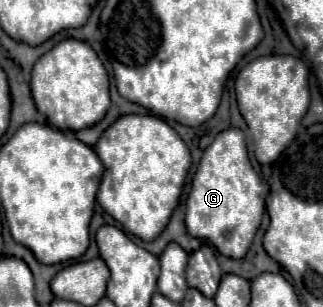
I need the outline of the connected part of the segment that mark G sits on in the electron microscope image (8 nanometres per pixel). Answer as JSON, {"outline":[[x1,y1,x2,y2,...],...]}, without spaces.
{"outline":[[227,128,215,136,213,144,201,156,187,198,187,232,211,242,223,256,243,258,263,220,267,192,267,182,261,180,249,162,243,132]]}

